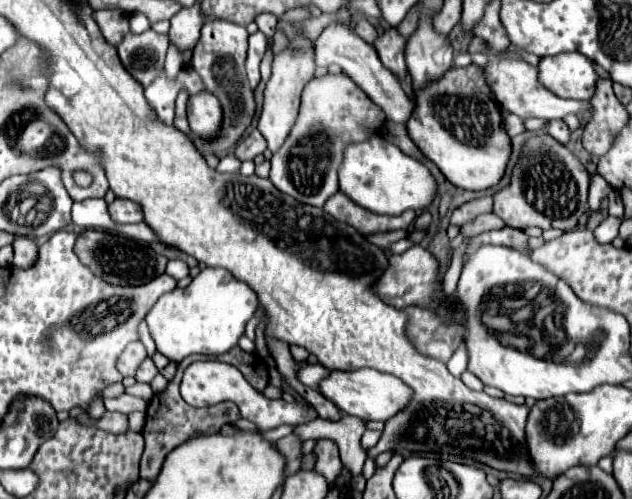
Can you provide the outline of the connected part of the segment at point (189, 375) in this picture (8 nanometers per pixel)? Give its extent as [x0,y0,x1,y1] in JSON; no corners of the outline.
[181,361,315,431]

